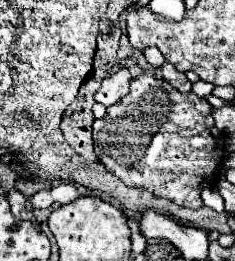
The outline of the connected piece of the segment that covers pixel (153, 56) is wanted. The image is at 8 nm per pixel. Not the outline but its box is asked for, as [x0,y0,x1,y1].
[143,46,166,68]

